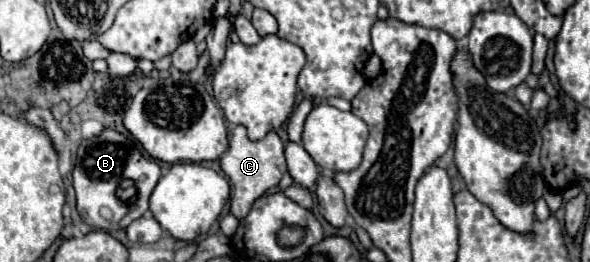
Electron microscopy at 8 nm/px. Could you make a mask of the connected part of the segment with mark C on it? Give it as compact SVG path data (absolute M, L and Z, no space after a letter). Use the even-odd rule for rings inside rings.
M235 126L235 130L229 136L229 150L221 158L221 170L229 176L233 184L233 196L231 196L231 214L239 220L247 216L251 204L267 194L267 190L277 188L281 182L281 176L287 172L285 156L283 156L283 142L275 132L269 132L263 140L251 142L245 134L243 126Z

